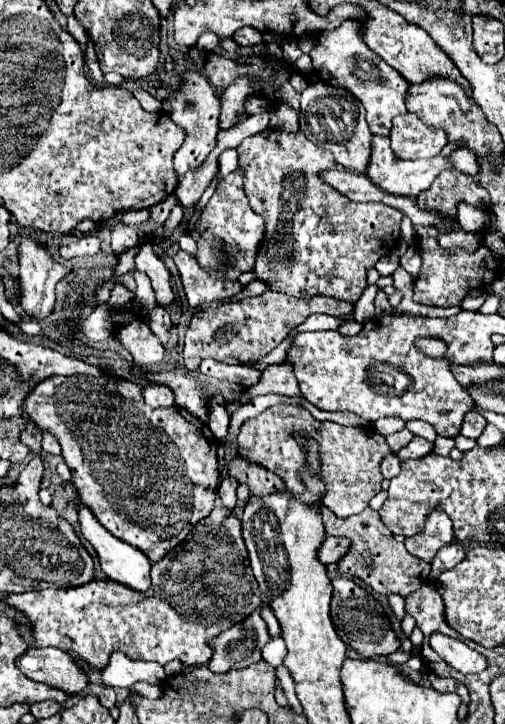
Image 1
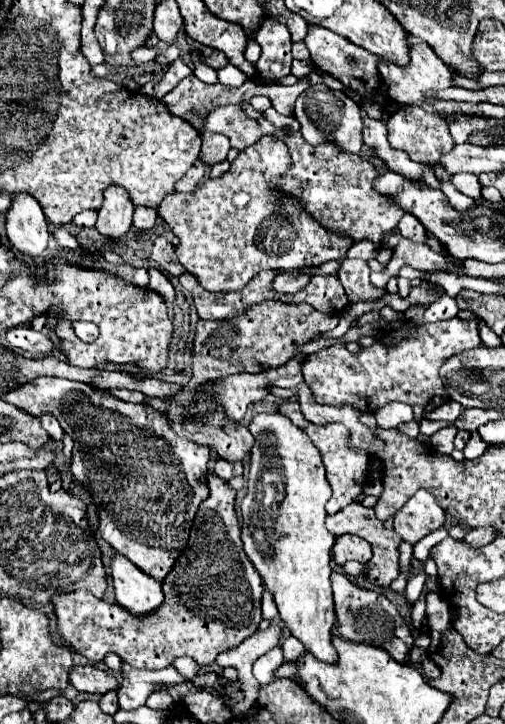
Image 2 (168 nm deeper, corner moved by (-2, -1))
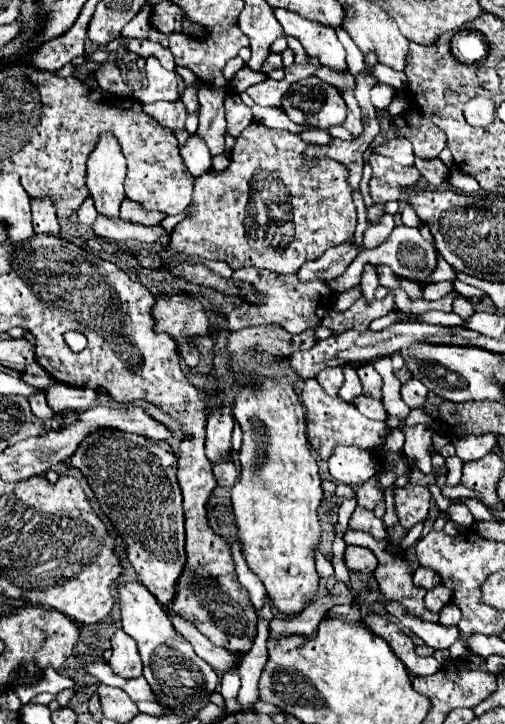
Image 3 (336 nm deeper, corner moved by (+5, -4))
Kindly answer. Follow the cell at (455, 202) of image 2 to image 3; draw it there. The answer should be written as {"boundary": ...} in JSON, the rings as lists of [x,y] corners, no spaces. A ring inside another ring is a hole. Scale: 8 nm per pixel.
{"boundary":[[[440,158],[434,160],[416,160],[416,168],[420,176],[432,186],[432,188],[446,188],[448,186],[448,168]]]}

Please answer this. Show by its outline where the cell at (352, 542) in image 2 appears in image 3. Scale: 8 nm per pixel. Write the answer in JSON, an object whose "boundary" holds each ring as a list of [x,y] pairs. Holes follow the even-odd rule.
{"boundary":[[[346,546],[344,564],[350,572],[374,572],[374,568],[378,566],[378,560],[364,546]]]}

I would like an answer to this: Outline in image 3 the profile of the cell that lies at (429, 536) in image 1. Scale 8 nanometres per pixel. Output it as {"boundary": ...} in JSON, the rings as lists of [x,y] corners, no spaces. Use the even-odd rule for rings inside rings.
{"boundary":[[[406,484],[404,488],[396,490],[394,498],[396,498],[396,512],[404,530],[410,530],[412,526],[428,518],[430,490],[426,486]]]}

